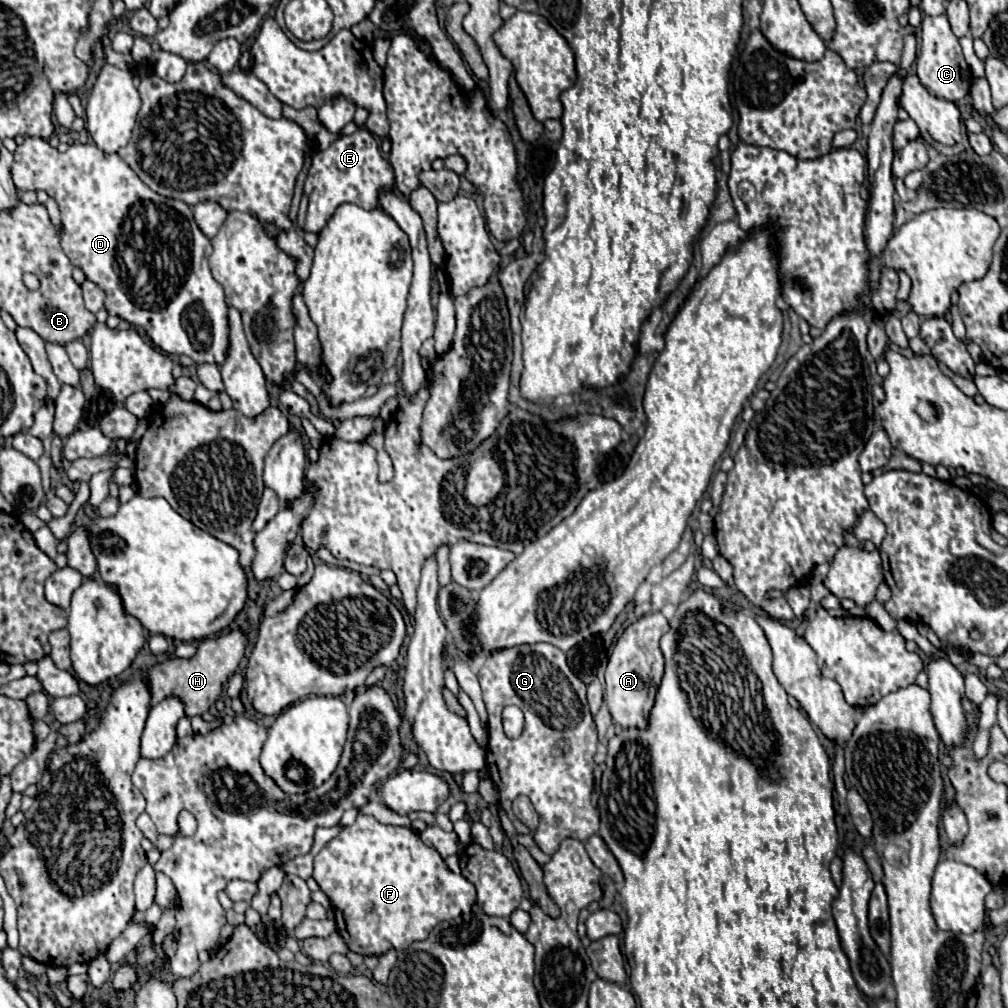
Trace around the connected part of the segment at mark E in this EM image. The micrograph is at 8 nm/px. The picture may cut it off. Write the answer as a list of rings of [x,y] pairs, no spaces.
[[[358,128],[354,134],[342,136],[326,150],[314,154],[308,174],[308,186],[310,184],[312,192],[308,196],[304,230],[318,234],[328,222],[328,216],[332,216],[342,202],[360,204],[362,208],[376,208],[376,192],[380,192],[380,188],[392,188],[394,172],[392,166],[382,158],[374,136],[366,128]]]

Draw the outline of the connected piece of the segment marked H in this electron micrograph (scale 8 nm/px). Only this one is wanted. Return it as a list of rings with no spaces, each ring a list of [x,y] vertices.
[[[232,630],[228,636],[214,636],[202,640],[198,644],[196,656],[192,656],[190,660],[170,658],[162,664],[152,666],[146,672],[146,682],[150,686],[150,696],[152,696],[150,706],[156,706],[164,698],[176,696],[182,700],[188,718],[202,716],[220,698],[224,682],[236,672],[240,660],[244,658],[244,648],[246,648],[246,636],[240,630]]]

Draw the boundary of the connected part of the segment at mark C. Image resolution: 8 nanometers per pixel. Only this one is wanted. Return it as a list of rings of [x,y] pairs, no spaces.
[[[946,14],[944,16],[924,16],[922,20],[922,42],[920,42],[920,54],[916,60],[916,74],[922,80],[922,84],[938,98],[946,98],[950,102],[962,100],[970,90],[972,72],[962,56],[962,48],[958,44],[958,38],[954,36]]]

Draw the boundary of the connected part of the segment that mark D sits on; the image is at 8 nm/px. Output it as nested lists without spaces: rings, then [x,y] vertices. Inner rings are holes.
[[[26,136],[24,142],[14,152],[12,164],[12,180],[18,190],[46,190],[52,196],[62,214],[62,248],[74,266],[80,266],[88,280],[100,284],[106,292],[106,310],[112,316],[120,316],[122,320],[130,322],[144,330],[144,334],[152,340],[166,354],[186,354],[196,364],[214,362],[220,364],[224,360],[224,352],[228,350],[228,306],[224,302],[224,290],[214,280],[208,268],[208,258],[212,254],[210,240],[202,234],[198,224],[194,222],[192,208],[182,200],[170,200],[152,192],[136,172],[118,156],[118,154],[104,154],[96,144],[72,144],[64,154],[52,148],[46,140]],[[134,222],[146,222],[146,236],[152,238],[152,258],[148,266],[148,286],[146,288],[132,288],[136,280],[128,276],[128,270],[122,260],[122,250],[128,244],[124,226]]]

